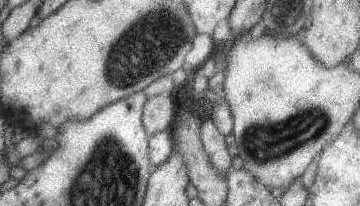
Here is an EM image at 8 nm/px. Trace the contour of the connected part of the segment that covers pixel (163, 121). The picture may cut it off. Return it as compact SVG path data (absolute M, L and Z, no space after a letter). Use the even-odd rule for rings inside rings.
M175 94L170 96L150 96L144 106L142 125L150 138L158 132L171 128L178 105Z

